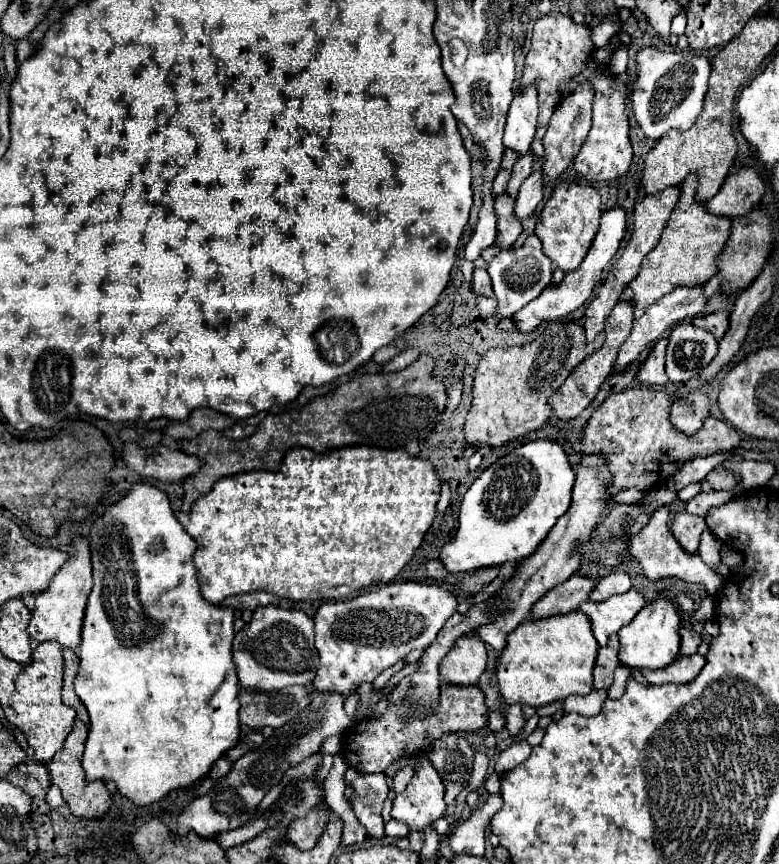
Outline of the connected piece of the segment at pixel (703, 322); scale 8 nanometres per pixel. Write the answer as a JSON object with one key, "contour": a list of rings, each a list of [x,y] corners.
{"contour":[[[722,309],[722,311],[714,311],[710,315],[704,315],[704,317],[694,317],[692,325],[706,329],[712,335],[716,335],[716,339],[720,339],[728,329],[728,317],[730,317],[730,311]]]}

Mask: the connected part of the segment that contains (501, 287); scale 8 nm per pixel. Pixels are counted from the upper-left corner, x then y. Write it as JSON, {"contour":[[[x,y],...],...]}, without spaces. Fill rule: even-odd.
{"contour":[[[535,233],[529,235],[526,243],[518,249],[514,247],[502,249],[494,257],[494,261],[490,261],[486,271],[492,279],[494,295],[498,299],[498,315],[502,317],[512,317],[516,311],[520,311],[524,305],[536,299],[544,291],[544,287],[548,287],[548,283],[552,281],[552,261],[542,252],[542,245]]]}

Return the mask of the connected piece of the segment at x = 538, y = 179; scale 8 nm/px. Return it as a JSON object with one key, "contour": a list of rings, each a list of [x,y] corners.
{"contour":[[[536,169],[520,187],[520,193],[516,197],[516,215],[524,221],[534,213],[538,203],[544,197],[544,173],[542,169]]]}

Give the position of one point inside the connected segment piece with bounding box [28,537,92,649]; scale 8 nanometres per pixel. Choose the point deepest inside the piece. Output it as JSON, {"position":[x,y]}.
{"position":[59,613]}

